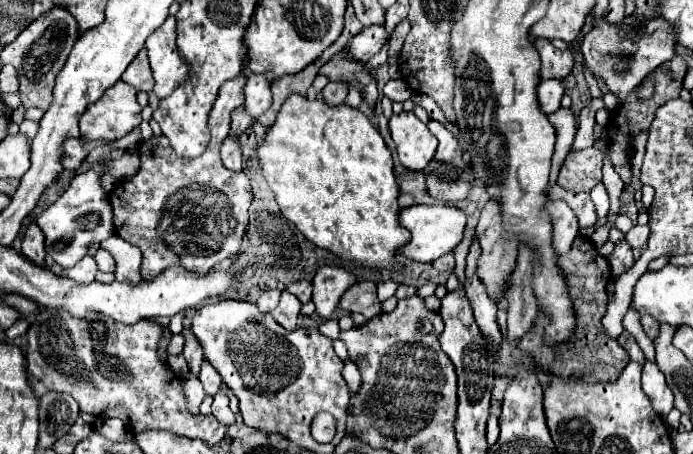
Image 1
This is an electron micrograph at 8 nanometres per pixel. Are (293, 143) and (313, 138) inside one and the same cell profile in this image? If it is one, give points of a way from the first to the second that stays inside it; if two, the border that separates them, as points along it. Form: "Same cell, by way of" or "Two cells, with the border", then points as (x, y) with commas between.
Same cell, by way of (303, 139)

